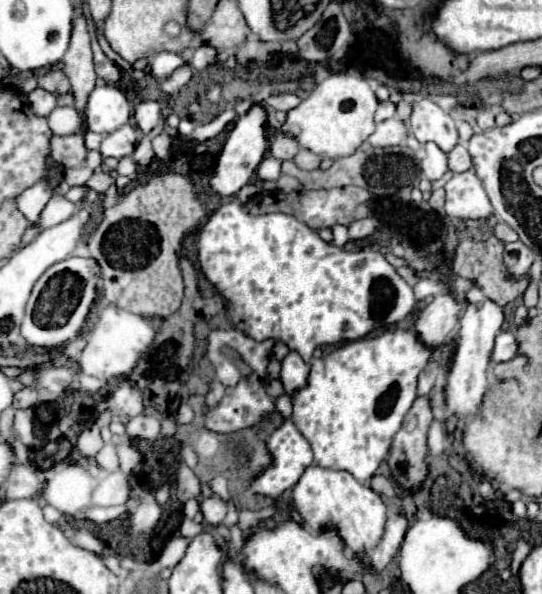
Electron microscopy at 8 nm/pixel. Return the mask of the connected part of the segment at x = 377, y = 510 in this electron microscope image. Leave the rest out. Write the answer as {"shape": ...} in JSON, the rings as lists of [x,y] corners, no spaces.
{"shape":[[[307,467],[301,479],[297,481],[297,485],[293,487],[293,503],[299,515],[305,519],[307,529],[311,533],[333,529],[337,531],[345,547],[357,555],[377,547],[377,543],[385,533],[385,523],[387,523],[385,503],[371,487],[365,487],[347,471]]]}

